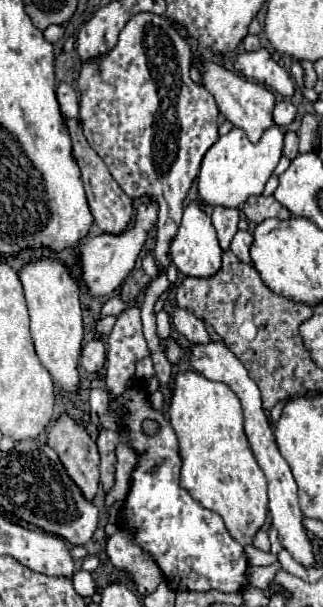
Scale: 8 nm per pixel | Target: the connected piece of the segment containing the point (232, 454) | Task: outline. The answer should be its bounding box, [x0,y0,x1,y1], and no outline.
[168,372,268,546]

